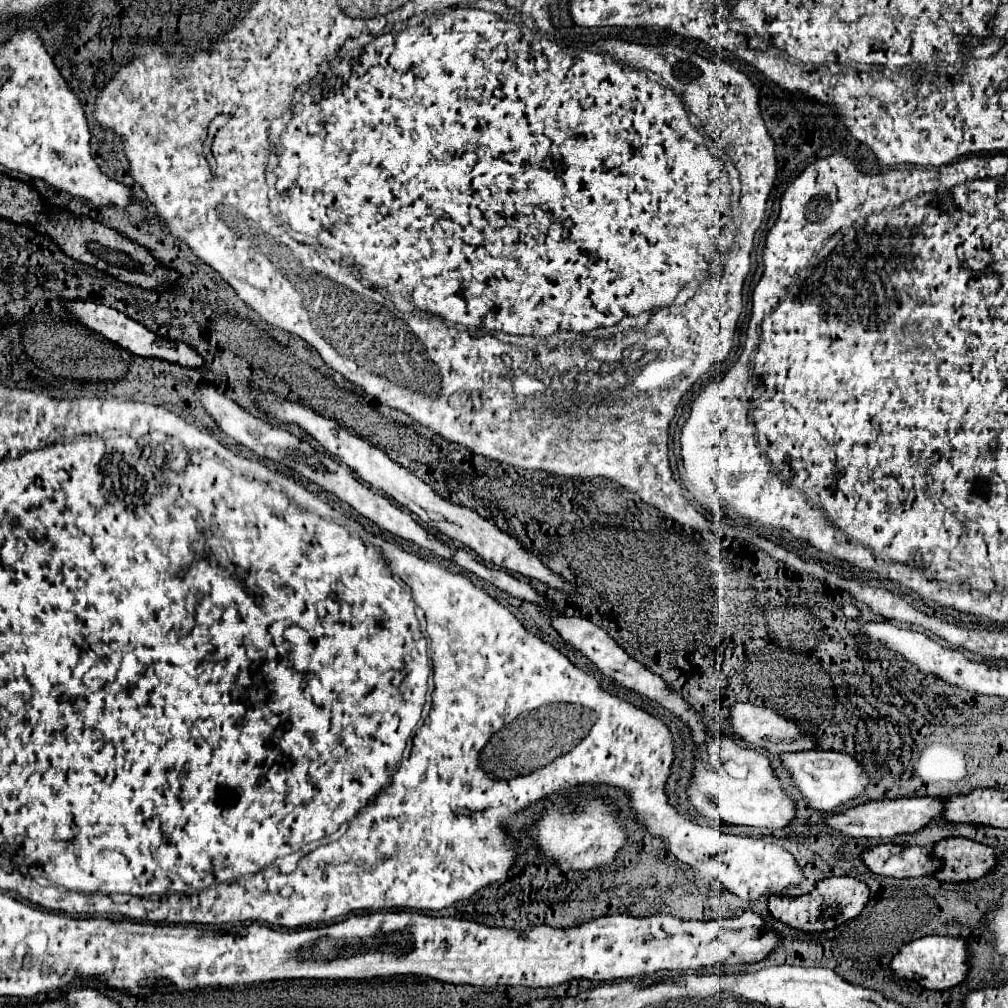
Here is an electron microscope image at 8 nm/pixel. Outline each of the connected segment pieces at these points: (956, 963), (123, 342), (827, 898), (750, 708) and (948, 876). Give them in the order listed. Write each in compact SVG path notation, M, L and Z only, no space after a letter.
M923 937L901 947L901 951L891 961L891 971L897 977L917 981L925 989L945 991L961 985L969 975L969 949L965 939L957 937Z
M85 301L65 303L65 307L69 309L69 313L71 313L79 323L83 323L83 325L89 327L91 331L95 331L95 333L111 339L113 343L121 345L123 349L127 349L127 351L133 353L133 355L163 359L163 361L177 363L177 365L183 365L183 367L191 367L191 369L201 369L201 367L205 365L203 357L201 357L193 347L189 347L187 343L161 337L161 335L149 331L147 327L143 327L141 323L133 321L131 317L127 317L125 313L121 313L121 311L117 311L117 309L111 309L111 307L105 307L105 305L97 305L97 303L85 303Z
M829 877L817 883L817 889L801 897L769 897L769 911L777 921L783 921L801 931L829 931L837 925L855 919L869 901L869 887L853 877Z
M737 703L729 707L729 723L733 731L747 743L759 749L767 749L767 753L785 753L785 751L807 751L815 749L819 741L815 737L809 737L801 731L801 727L779 713L767 709L767 707L755 707L751 703Z
M963 837L943 839L931 851L943 861L943 869L935 877L949 883L977 881L997 867L991 847Z

